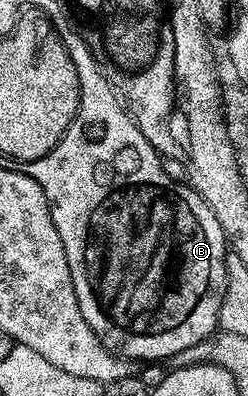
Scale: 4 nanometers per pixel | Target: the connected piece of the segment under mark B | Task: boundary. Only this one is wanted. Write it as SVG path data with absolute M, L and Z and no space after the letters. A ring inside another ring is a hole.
M81 40L66 42L66 51L72 56L76 64L76 72L80 80L80 108L72 120L72 124L64 132L62 139L44 157L35 162L17 163L16 169L21 174L27 174L32 180L44 188L44 196L50 205L52 224L56 224L56 232L60 232L60 240L64 240L64 256L68 256L68 268L74 285L74 295L80 304L80 312L84 312L84 320L92 328L92 332L102 341L106 349L112 354L117 354L131 360L170 360L174 355L184 352L184 348L192 348L192 344L200 344L205 338L211 337L219 329L218 313L222 303L222 293L226 291L226 256L228 243L224 236L224 228L212 216L212 208L200 195L186 182L173 182L167 173L161 168L162 159L154 145L140 132L140 128L130 117L129 110L118 97L118 91L114 89L106 78L101 66L94 59L93 52L88 44Z

